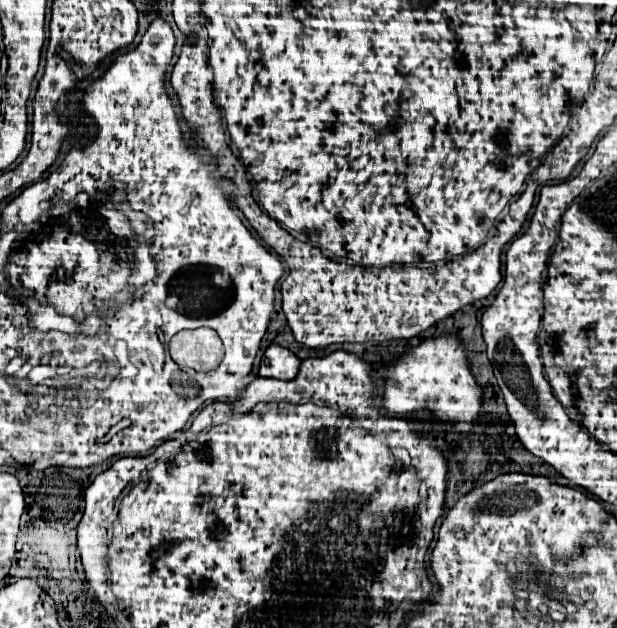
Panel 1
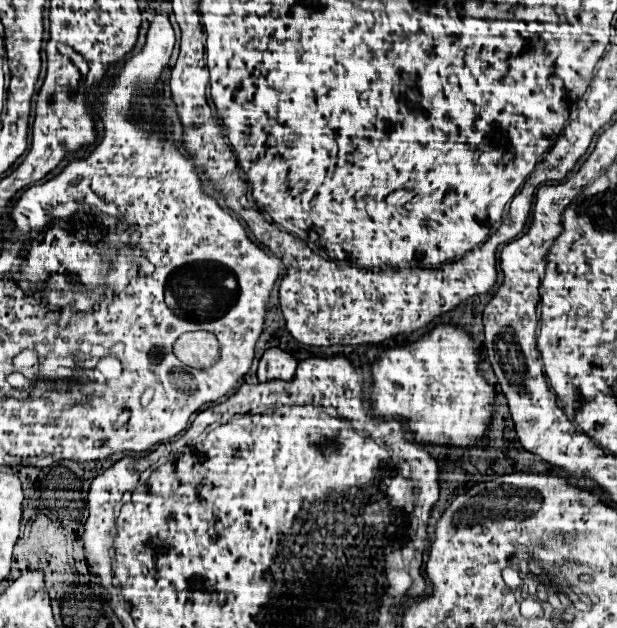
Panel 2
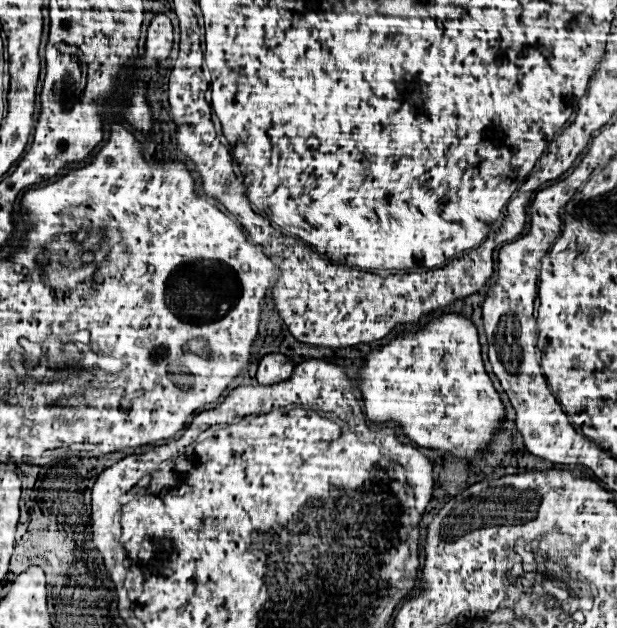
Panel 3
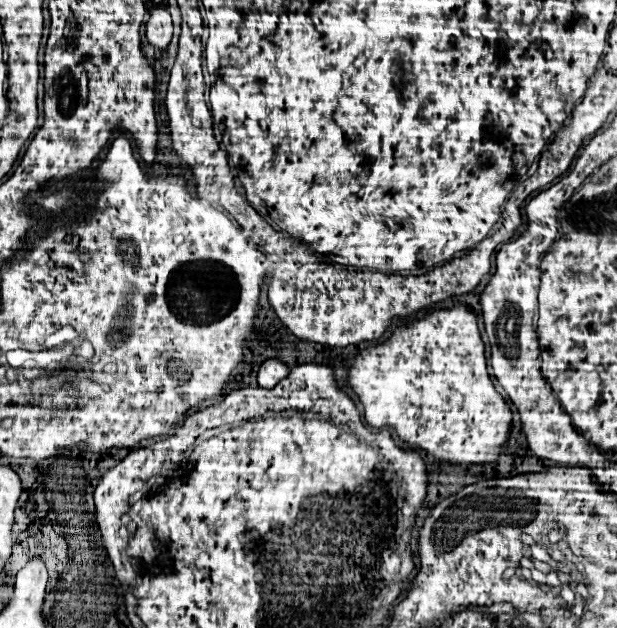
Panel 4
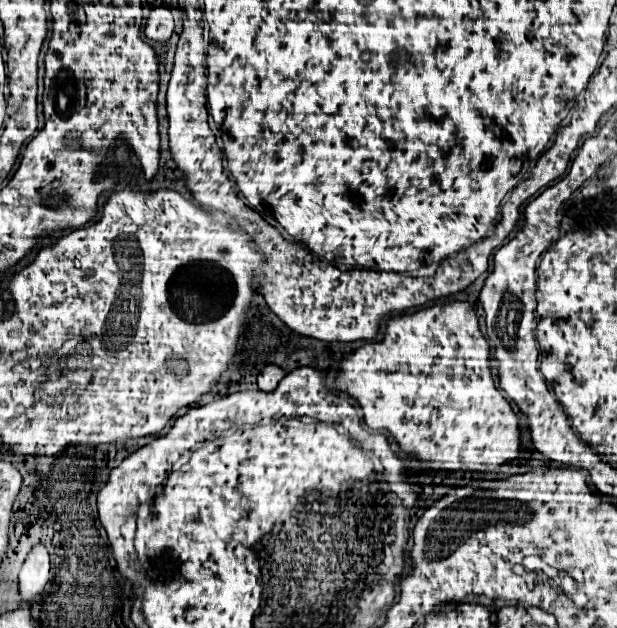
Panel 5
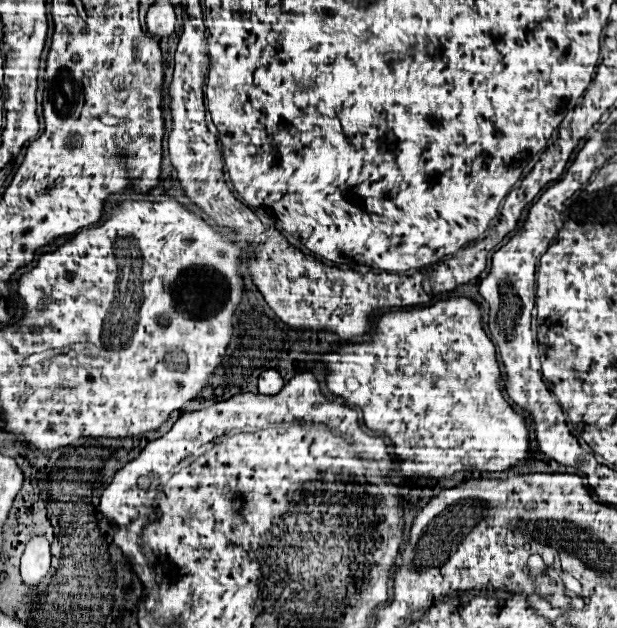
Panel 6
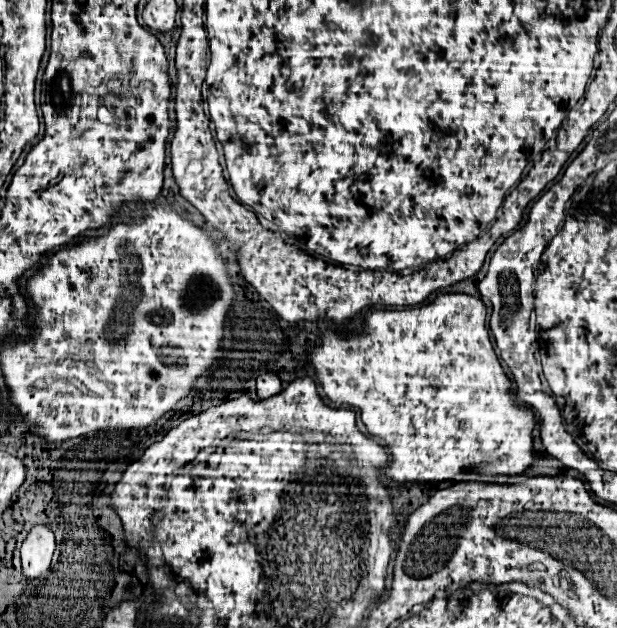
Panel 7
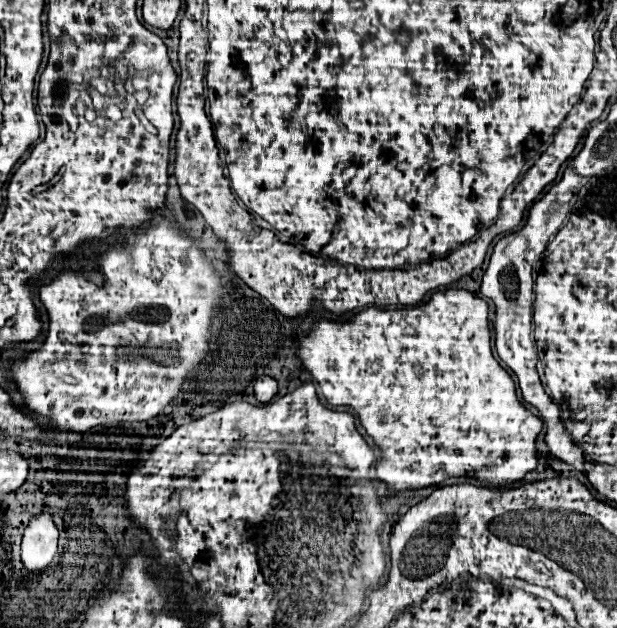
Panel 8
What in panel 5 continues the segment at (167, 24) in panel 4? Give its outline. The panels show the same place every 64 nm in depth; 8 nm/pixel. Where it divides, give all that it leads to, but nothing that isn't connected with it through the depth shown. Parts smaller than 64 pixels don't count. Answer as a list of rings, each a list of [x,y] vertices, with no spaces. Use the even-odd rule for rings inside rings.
[[[164,6],[152,8],[144,32],[150,40],[156,40],[156,42],[170,40],[172,32],[174,32],[174,18],[172,18],[170,8],[164,8]]]

